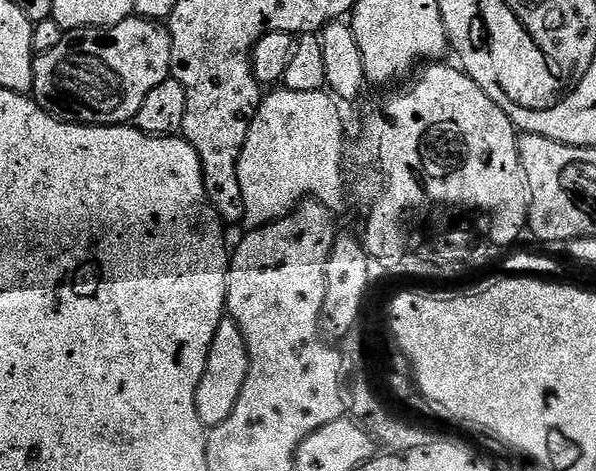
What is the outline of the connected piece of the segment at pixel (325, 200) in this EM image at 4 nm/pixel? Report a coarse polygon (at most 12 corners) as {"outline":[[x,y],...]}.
{"outline":[[276,88],[238,160],[243,225],[344,198],[327,89]]}

